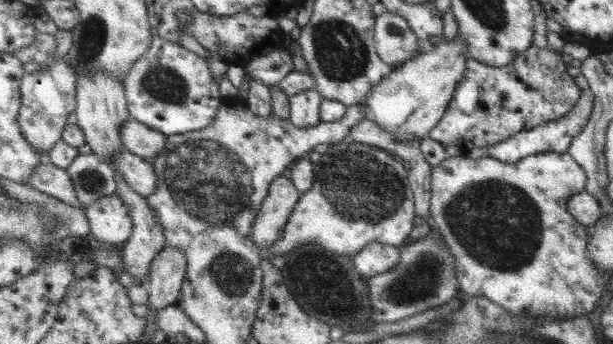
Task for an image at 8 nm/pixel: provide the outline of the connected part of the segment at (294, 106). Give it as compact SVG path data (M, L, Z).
M316 88L301 91L289 98L291 122L300 127L318 125L321 121L321 105L323 97Z

